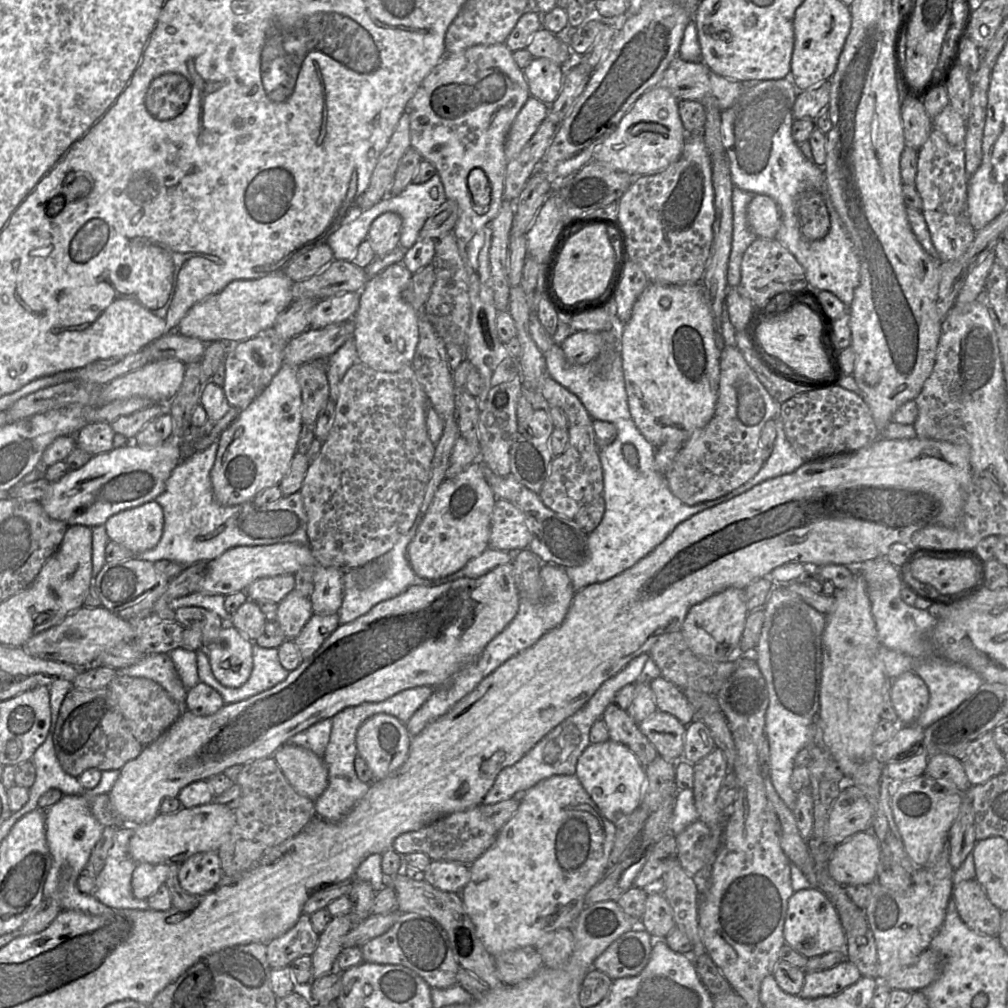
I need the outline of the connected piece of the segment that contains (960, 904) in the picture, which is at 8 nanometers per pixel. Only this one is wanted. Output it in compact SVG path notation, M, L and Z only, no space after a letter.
M976 879L953 886L952 899L963 923L970 929L989 936L997 936L1001 911L991 903Z

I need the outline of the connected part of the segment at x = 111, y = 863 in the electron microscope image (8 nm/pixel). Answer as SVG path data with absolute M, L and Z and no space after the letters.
M124 824L116 829L104 866L95 877L93 896L113 909L149 908L147 900L135 898L131 888L132 873L137 864L129 854L129 842L134 828L135 826Z

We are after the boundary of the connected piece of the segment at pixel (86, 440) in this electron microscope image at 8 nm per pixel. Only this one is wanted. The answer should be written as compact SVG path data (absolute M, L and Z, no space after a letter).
M94 422L81 428L74 439L77 447L95 456L113 449L114 434L109 423Z

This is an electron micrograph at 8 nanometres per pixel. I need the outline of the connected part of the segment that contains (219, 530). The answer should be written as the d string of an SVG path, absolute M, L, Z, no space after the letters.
M217 438L205 450L196 452L189 458L184 459L173 470L166 481L163 492L155 499L161 506L164 515L162 536L154 548L134 557L153 563L159 560L171 560L188 567L198 562L214 560L236 546L258 546L277 543L308 544L307 515L300 492L282 496L277 501L262 506L255 505L253 501L233 506L223 506L218 503L214 496L210 472L216 459L219 440Z

